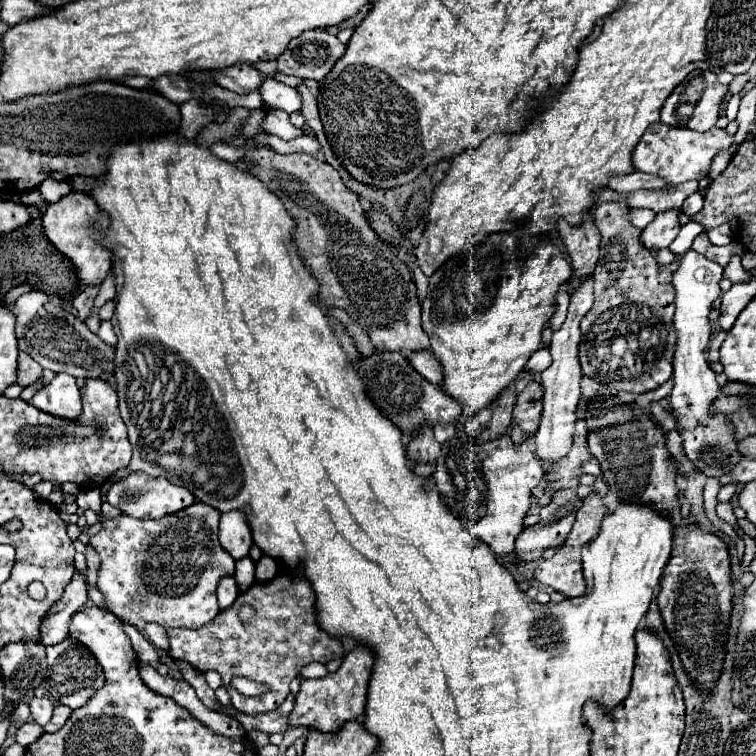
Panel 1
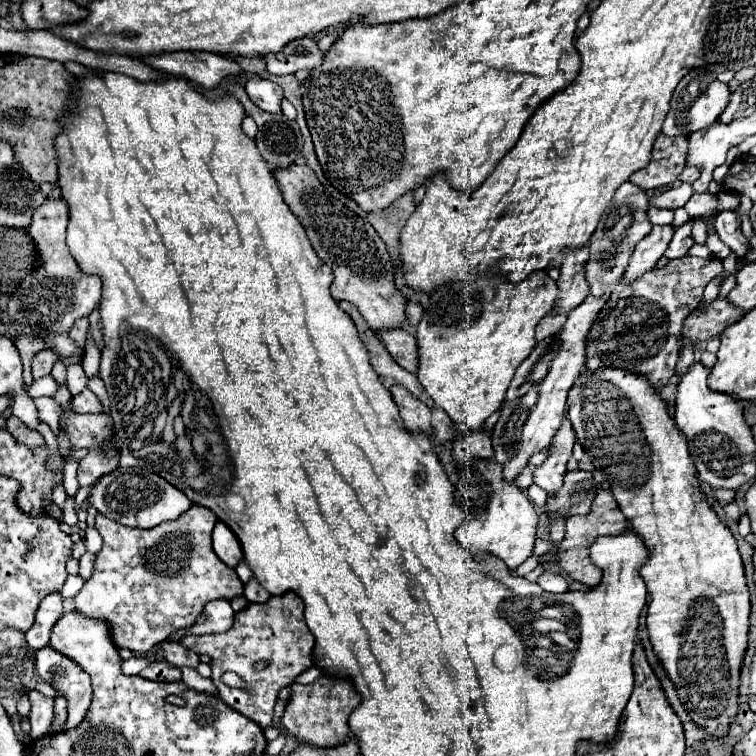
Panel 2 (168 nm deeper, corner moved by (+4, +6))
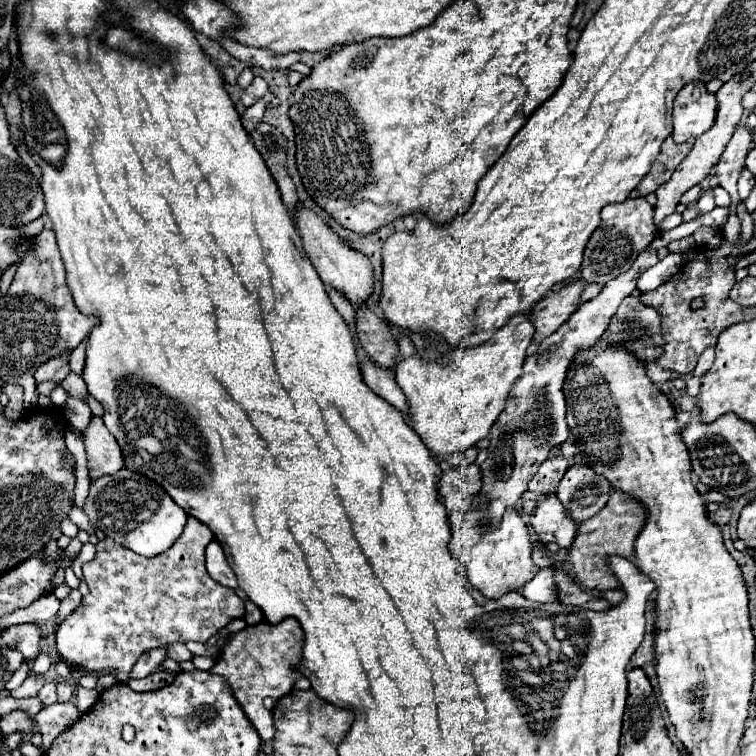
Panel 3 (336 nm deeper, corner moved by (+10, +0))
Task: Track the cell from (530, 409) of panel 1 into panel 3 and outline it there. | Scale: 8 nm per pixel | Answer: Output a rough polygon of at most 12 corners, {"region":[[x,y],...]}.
{"region":[[648,245],[534,355],[490,429],[480,467],[488,523],[516,505],[566,441],[562,385],[600,341],[640,275]]}

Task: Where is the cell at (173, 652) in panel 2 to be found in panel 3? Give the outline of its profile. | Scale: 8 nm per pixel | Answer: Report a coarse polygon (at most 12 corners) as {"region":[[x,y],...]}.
{"region":[[184,643],[168,647],[168,657],[174,661],[190,661],[194,655]]}

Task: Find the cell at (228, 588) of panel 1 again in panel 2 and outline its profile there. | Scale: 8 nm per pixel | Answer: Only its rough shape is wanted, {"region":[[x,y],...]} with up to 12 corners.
{"region":[[228,601],[204,607],[196,625],[178,629],[166,639],[220,633],[232,627],[234,611]]}

